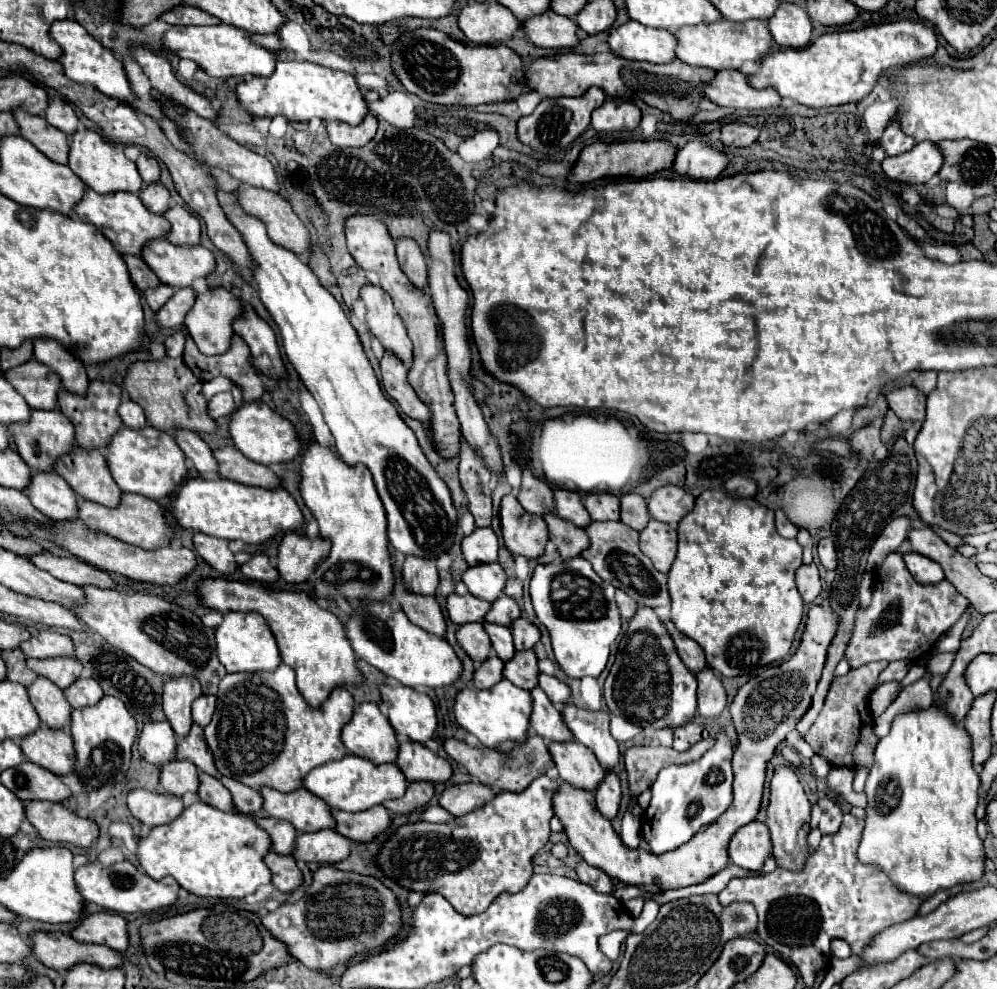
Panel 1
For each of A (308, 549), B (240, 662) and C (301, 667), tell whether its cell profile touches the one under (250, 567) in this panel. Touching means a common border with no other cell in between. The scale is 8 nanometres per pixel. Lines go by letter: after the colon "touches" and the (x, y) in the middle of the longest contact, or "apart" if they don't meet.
A: touches (276, 568)
B: apart
C: touches (260, 582)

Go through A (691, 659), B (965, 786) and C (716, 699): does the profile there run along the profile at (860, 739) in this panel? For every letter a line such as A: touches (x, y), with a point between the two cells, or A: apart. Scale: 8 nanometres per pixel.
A: apart
B: touches (873, 753)
C: apart

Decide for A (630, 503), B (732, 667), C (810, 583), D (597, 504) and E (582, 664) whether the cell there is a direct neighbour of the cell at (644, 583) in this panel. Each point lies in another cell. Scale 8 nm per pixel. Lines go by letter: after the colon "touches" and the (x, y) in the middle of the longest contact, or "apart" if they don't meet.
A: touches (629, 526)
B: touches (667, 589)
C: apart
D: touches (605, 520)
E: touches (597, 573)

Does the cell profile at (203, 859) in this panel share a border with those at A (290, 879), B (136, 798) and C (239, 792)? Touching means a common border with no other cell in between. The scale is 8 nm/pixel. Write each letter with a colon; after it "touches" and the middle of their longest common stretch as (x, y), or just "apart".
A: touches (267, 866)
B: touches (169, 821)
C: touches (241, 814)

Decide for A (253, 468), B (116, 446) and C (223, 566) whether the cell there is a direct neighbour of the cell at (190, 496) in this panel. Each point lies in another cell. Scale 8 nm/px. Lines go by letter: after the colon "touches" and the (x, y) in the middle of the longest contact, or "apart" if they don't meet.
A: touches (248, 484)
B: touches (180, 486)
C: touches (211, 535)

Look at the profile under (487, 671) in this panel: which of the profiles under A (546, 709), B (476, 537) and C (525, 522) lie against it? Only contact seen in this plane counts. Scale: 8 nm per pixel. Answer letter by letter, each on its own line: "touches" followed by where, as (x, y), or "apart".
A: apart
B: apart
C: apart

